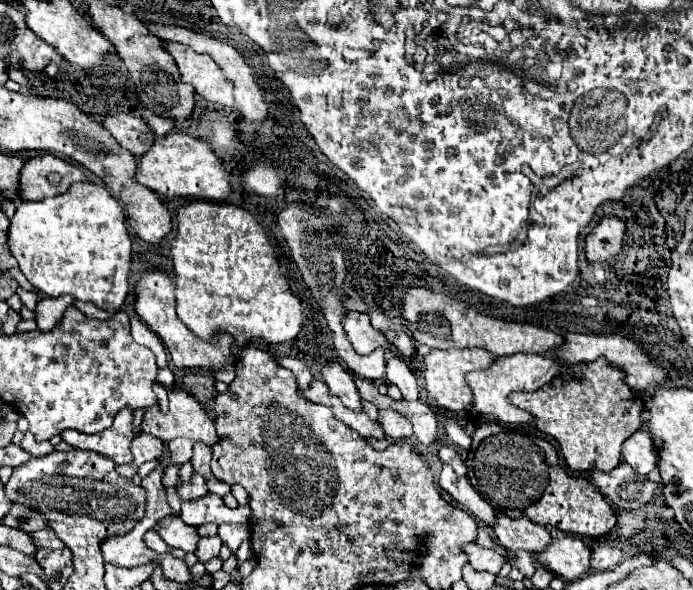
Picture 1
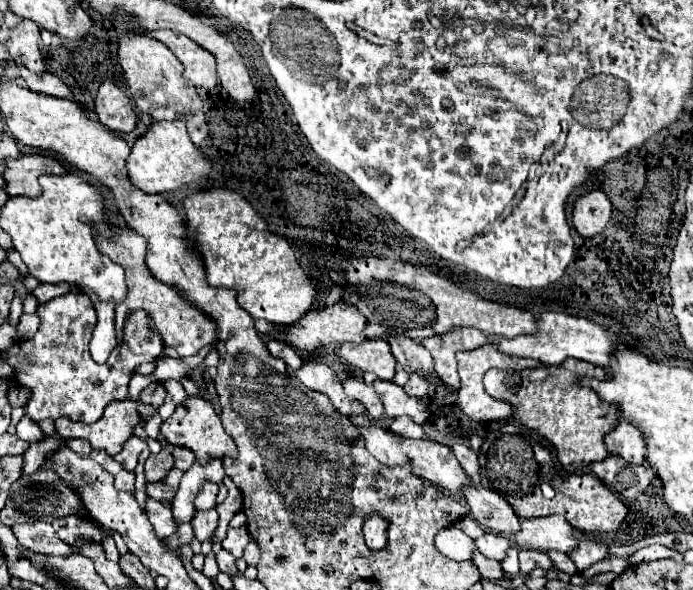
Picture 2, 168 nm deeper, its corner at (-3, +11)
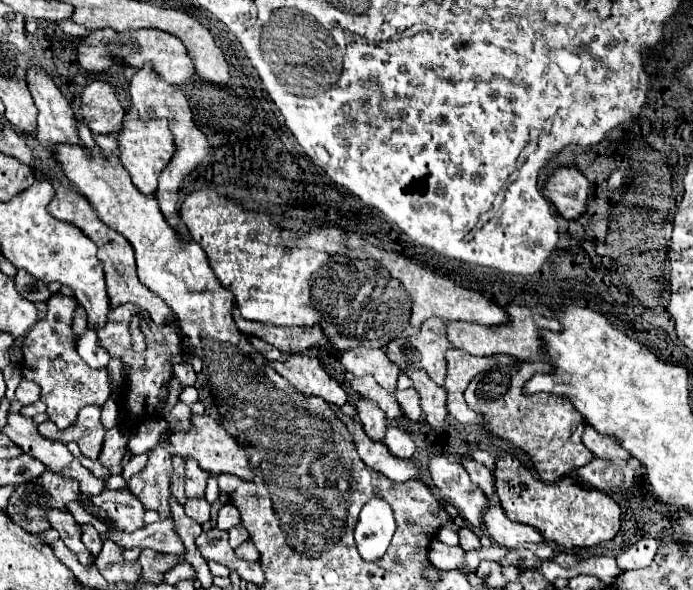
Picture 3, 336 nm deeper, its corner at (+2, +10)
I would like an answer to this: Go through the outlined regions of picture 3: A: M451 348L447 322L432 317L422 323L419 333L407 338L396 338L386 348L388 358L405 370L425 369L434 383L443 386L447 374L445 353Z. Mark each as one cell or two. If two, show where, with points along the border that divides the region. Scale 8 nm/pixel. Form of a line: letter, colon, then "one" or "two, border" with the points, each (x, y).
A: one

